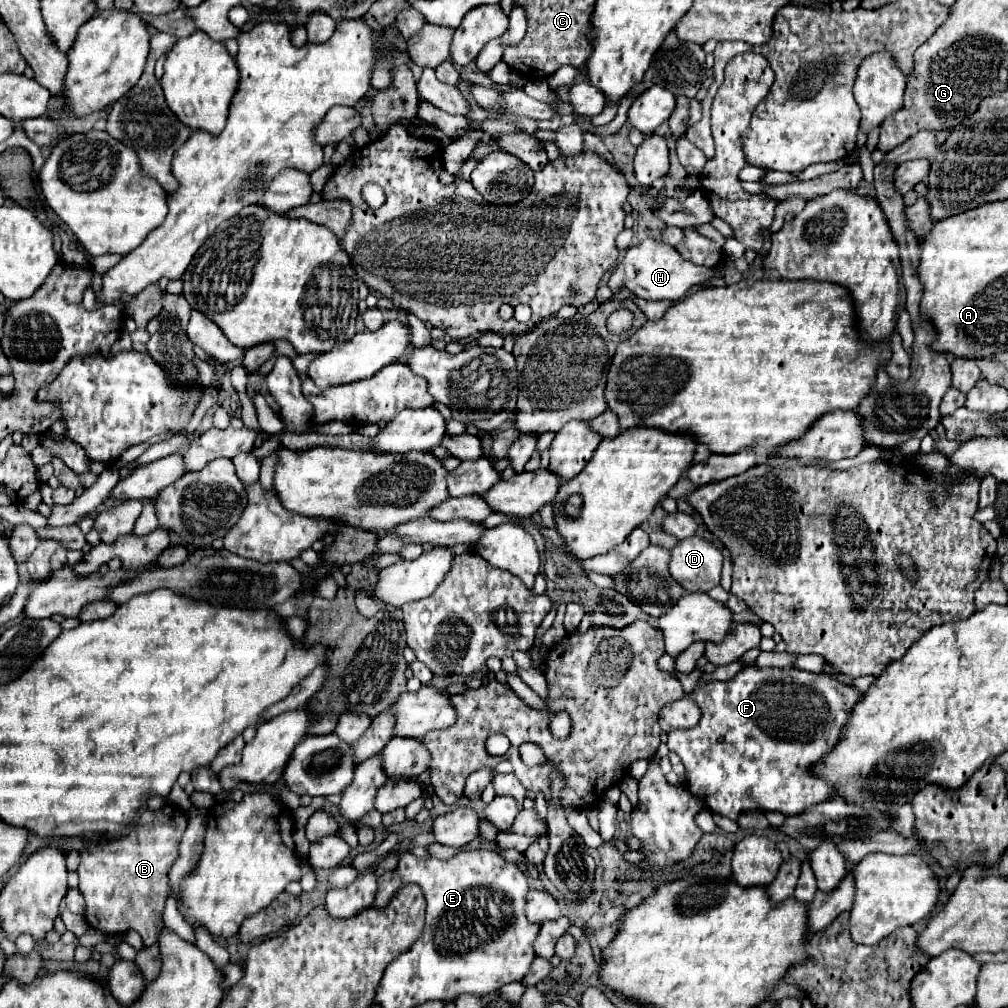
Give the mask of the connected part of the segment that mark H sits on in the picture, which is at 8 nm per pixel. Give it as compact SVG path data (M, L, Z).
M646 239L634 247L628 249L626 257L622 259L622 263L616 267L616 271L610 275L608 279L608 287L612 289L614 295L618 295L620 291L628 289L630 293L634 293L640 299L650 299L650 301L680 301L692 287L706 283L712 277L720 277L722 271L716 267L714 271L708 267L698 267L692 265L690 261L682 259L680 253L658 241L658 239Z

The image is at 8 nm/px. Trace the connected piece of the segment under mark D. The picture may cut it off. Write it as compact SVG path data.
M698 535L682 539L670 555L670 575L684 591L710 591L720 583L722 553L710 541Z

